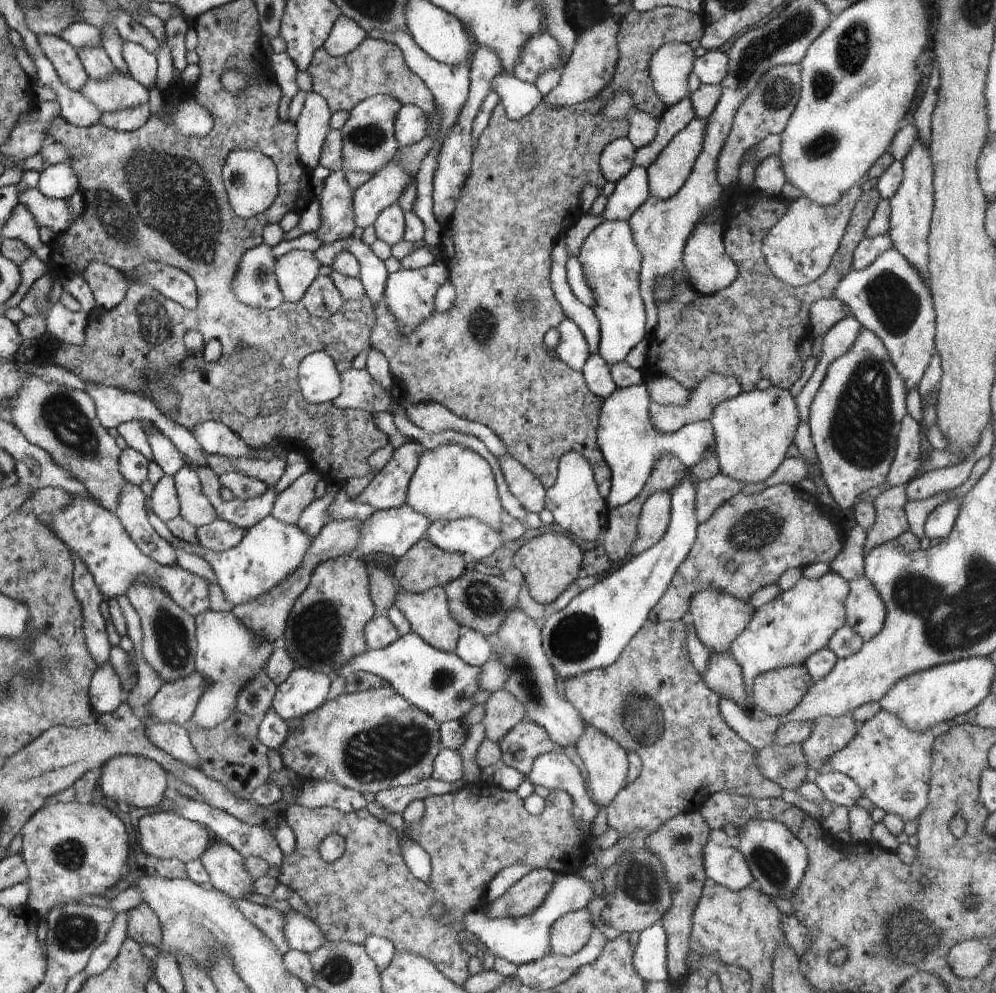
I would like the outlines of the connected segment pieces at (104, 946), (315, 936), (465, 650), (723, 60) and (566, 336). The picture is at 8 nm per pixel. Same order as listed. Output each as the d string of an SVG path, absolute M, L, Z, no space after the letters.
M120 911L115 914L115 921L108 931L104 942L98 945L90 955L88 964L84 970L88 977L103 973L118 956L124 940L127 939L128 911Z
M294 910L282 914L285 918L285 937L291 949L310 954L328 942L312 919Z
M460 627L455 653L473 667L481 667L493 653L493 642L477 630Z
M709 49L701 57L695 57L693 71L701 84L718 86L728 74L728 55L719 49Z
M565 318L556 329L559 332L559 343L555 348L556 356L570 368L581 371L591 355L585 336L568 318Z

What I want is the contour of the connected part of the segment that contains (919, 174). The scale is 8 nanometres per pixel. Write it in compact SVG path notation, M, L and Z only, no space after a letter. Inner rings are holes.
M919 136L917 137L917 141L913 145L913 148L906 156L903 161L902 161L902 166L903 166L903 179L899 188L899 191L896 192L892 198L889 198L889 203L891 206L891 213L889 216L889 225L890 225L890 230L887 232L888 236L892 239L893 242L893 248L898 250L900 254L903 254L906 257L906 260L915 268L919 270L919 273L923 276L923 281L928 285L929 288L929 264L930 264L930 259L929 259L929 244L928 244L928 236L930 236L930 223L931 223L931 216L933 213L933 208L934 208L934 201L933 201L933 194L934 194L934 183L933 183L933 164L932 164L932 159L931 159L931 154L929 152L929 146L926 147L925 145L921 144L918 142Z

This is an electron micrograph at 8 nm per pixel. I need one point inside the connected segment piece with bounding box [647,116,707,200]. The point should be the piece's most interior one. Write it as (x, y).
(667, 174)

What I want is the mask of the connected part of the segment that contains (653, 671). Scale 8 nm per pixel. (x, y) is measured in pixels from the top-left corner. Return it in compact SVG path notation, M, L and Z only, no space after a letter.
M682 619L661 623L648 620L613 665L594 669L562 682L567 700L578 709L584 722L604 731L625 751L634 751L643 762L639 777L620 790L606 806L606 820L610 827L619 832L618 841L632 839L633 842L619 862L604 875L603 894L596 898L597 901L610 900L620 864L624 860L630 860L636 849L645 846L648 835L654 834L665 821L677 814L698 811L711 794L725 791L755 799L780 799L784 792L778 783L763 775L757 763L758 749L748 744L726 724L719 709L722 696L714 692L692 666L686 634L687 626Z

